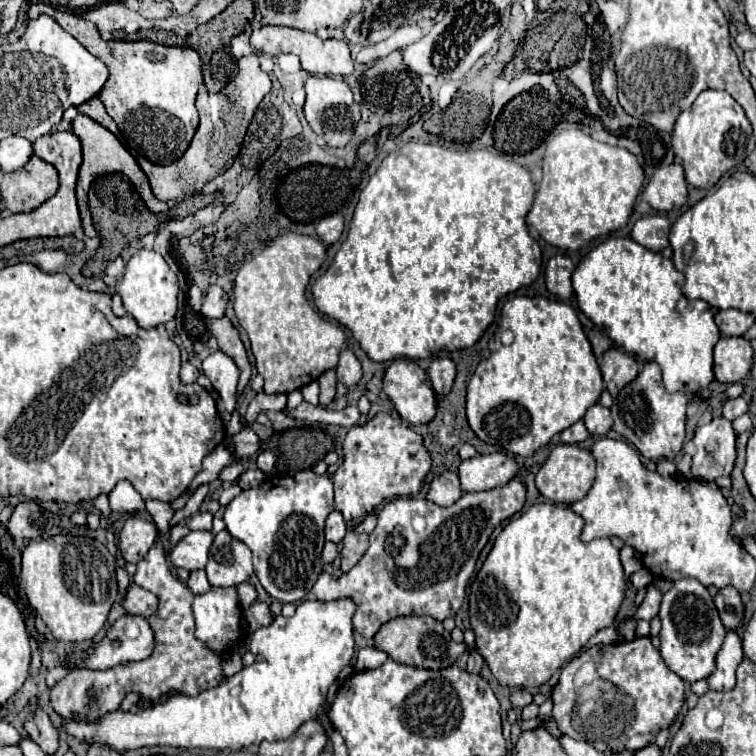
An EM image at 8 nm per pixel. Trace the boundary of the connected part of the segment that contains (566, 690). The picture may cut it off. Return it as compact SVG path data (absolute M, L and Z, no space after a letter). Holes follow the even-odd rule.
M636 637L632 641L622 641L614 645L594 645L588 651L574 657L562 669L560 679L552 687L550 695L554 703L552 717L564 735L570 735L576 741L586 741L602 753L620 753L624 749L638 751L654 743L656 735L662 729L670 727L670 723L678 717L684 705L684 681L664 665L660 653L650 643L650 637ZM582 671L588 671L590 677L594 673L594 681L578 679Z

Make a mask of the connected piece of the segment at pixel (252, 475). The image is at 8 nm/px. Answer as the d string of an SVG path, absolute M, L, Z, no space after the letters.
M248 469L248 471L244 471L244 473L240 475L240 479L238 479L238 483L240 483L242 489L256 487L256 485L260 485L262 481L264 481L264 473L262 473L260 469Z

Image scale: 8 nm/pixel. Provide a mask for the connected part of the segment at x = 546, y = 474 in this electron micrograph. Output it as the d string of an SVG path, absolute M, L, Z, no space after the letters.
M560 443L552 449L550 457L536 473L536 487L546 499L550 499L554 503L570 505L574 501L580 501L590 491L594 479L596 479L596 459L592 457L592 453L578 445Z

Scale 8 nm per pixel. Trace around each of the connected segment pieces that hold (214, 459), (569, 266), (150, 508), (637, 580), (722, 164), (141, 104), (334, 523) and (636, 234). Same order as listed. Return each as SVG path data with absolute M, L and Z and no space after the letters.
M219 445L204 459L204 467L202 467L202 471L194 477L190 489L194 491L194 489L198 489L202 483L212 483L212 481L216 481L218 473L232 462L234 462L232 455L230 455L228 450L222 445Z
M554 255L546 265L546 287L548 287L548 291L560 299L568 299L574 293L574 289L572 289L574 269L576 269L576 265L570 257Z
M146 501L146 511L152 515L152 519L158 525L158 531L162 535L168 529L168 525L170 525L174 509L168 503L164 503L164 501Z
M640 569L640 571L634 571L630 575L630 585L634 589L640 589L640 587L646 587L646 585L652 585L652 573L648 569Z
M706 89L696 97L692 107L678 115L672 131L672 149L682 159L686 181L698 189L712 189L728 169L744 163L744 159L752 153L752 125L730 93Z
M48 3L30 5L28 17L38 19L40 15L50 15L60 27L88 47L92 55L108 65L110 77L98 97L108 115L116 121L128 149L158 165L178 161L188 149L198 127L198 111L194 105L198 87L202 85L198 53L190 47L166 47L152 41L104 41L92 21Z
M332 511L328 515L328 519L326 519L326 529L324 529L326 539L334 541L334 543L340 543L344 539L344 535L346 535L346 529L348 527L346 527L346 521L344 521L342 513L340 511Z
M648 215L634 223L632 239L650 251L662 251L668 247L670 221L666 215Z

